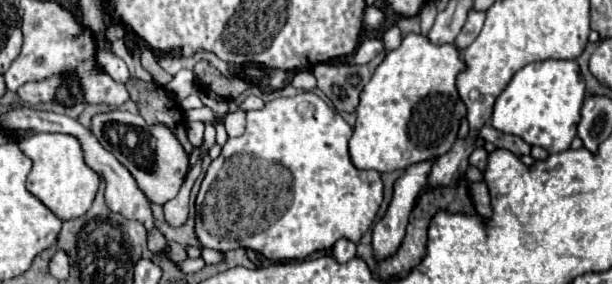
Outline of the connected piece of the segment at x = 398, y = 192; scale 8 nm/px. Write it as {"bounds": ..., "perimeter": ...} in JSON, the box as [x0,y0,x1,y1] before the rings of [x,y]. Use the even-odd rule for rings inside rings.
{"bounds":[373,159,435,259],"perimeter":[[[435,159],[413,163],[393,185],[393,199],[387,207],[387,213],[373,227],[373,253],[375,259],[385,259],[397,251],[405,237],[405,227],[409,213],[427,183]]]}

